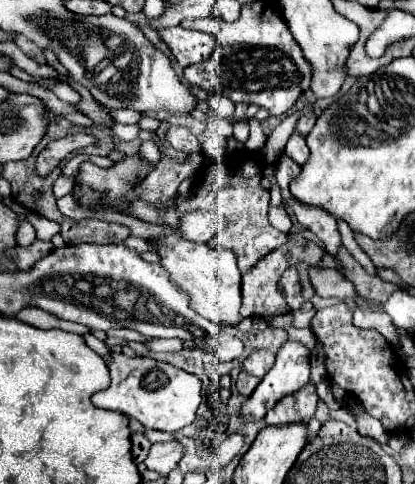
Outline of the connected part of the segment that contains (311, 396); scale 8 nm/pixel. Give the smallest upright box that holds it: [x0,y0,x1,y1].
[264,385,318,427]

